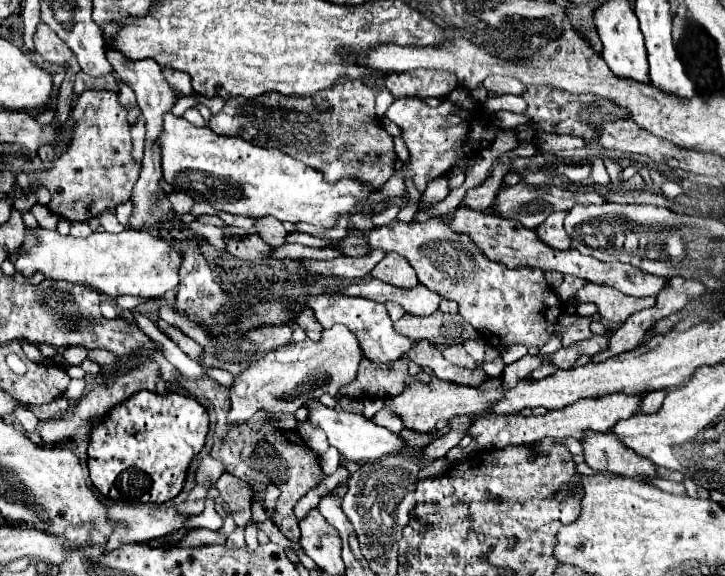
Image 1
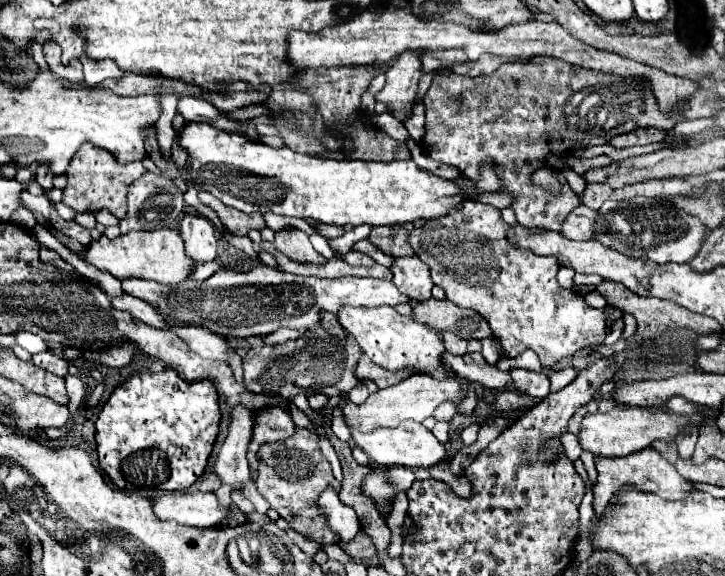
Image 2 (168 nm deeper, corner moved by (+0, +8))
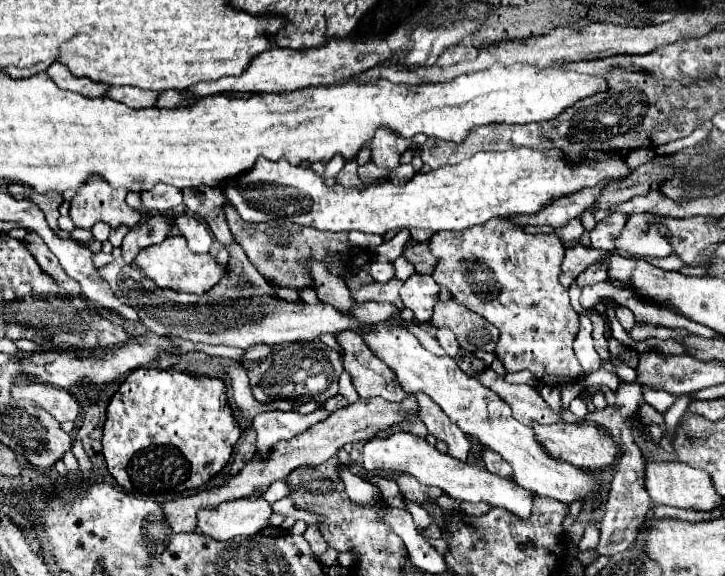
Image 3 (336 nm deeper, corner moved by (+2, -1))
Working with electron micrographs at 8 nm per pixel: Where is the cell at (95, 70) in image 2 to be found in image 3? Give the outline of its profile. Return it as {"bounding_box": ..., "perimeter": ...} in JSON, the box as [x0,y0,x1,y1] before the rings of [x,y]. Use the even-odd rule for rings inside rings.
{"bounding_box":[108,87,158,109],"perimeter":[[[110,87],[108,97],[126,103],[132,109],[156,107],[156,103],[158,103],[158,93],[156,91],[144,91],[144,89],[136,89],[136,87]]]}

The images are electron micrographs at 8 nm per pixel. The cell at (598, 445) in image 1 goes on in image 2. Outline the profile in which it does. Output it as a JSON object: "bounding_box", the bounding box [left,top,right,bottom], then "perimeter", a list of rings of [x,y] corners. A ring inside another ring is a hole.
{"bounding_box":[594,448,692,516],"perimeter":[[[644,448],[636,454],[630,456],[594,456],[596,460],[596,470],[598,470],[598,482],[594,488],[594,512],[600,516],[604,512],[604,508],[608,506],[610,498],[614,496],[614,492],[620,490],[620,486],[624,484],[632,484],[638,490],[646,490],[646,492],[656,492],[658,496],[666,498],[666,500],[678,500],[684,498],[688,492],[692,492],[692,484],[688,480],[684,480],[676,468],[672,464],[668,464],[654,448]]]}

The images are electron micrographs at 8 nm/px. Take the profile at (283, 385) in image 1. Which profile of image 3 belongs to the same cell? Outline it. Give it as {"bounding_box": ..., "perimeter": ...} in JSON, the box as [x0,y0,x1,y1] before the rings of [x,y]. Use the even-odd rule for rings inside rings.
{"bounding_box":[248,341,344,403],"perimeter":[[[302,341],[302,343],[278,347],[264,361],[256,361],[252,365],[254,367],[248,369],[248,375],[250,375],[252,393],[258,401],[266,401],[272,397],[298,399],[302,403],[310,399],[326,401],[338,393],[338,379],[340,379],[340,373],[344,371],[342,357],[320,341],[318,343]]]}

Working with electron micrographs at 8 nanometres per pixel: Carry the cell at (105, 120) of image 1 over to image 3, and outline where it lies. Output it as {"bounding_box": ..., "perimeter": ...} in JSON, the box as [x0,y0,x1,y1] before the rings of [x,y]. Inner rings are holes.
{"bounding_box":[70,177,140,229],"perimeter":[[[92,177],[88,183],[84,183],[76,197],[72,199],[72,205],[70,205],[70,219],[74,221],[74,227],[78,229],[92,229],[98,221],[104,221],[108,223],[112,229],[120,227],[120,225],[126,225],[126,227],[134,227],[138,221],[140,221],[140,213],[134,211],[132,207],[126,205],[124,197],[126,197],[128,191],[124,189],[112,189],[106,181],[102,181],[100,177]]]}

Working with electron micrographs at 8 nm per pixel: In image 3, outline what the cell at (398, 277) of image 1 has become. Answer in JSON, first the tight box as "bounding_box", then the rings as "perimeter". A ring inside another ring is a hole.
{"bounding_box":[400,275,440,323],"perimeter":[[[412,275],[400,289],[402,303],[414,311],[414,317],[420,323],[430,323],[432,309],[438,303],[440,287],[430,275]]]}

